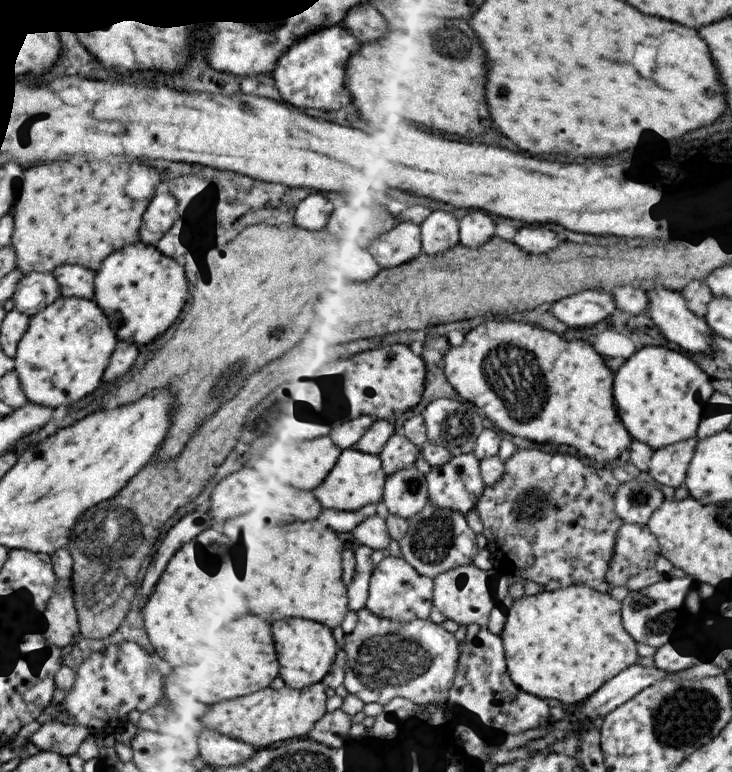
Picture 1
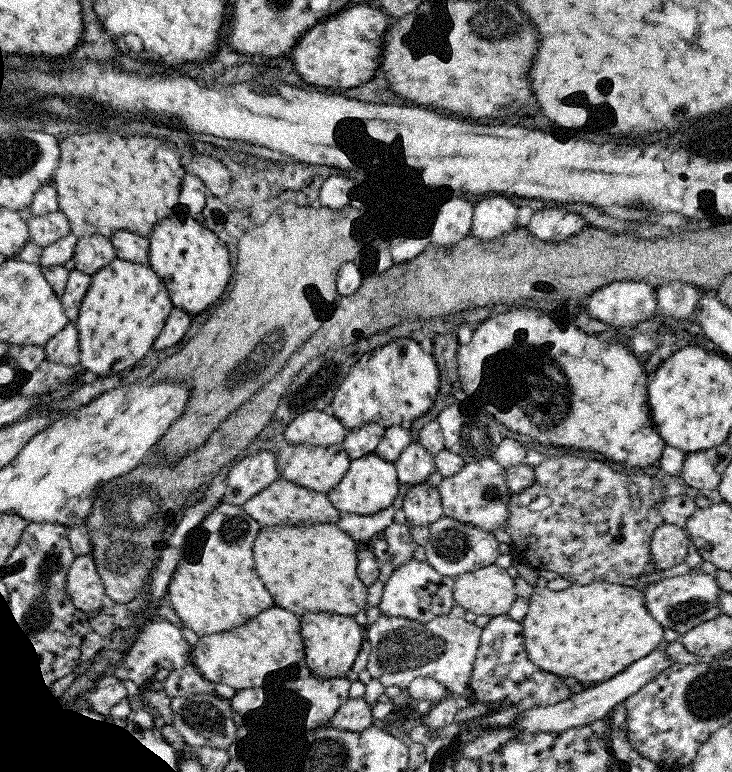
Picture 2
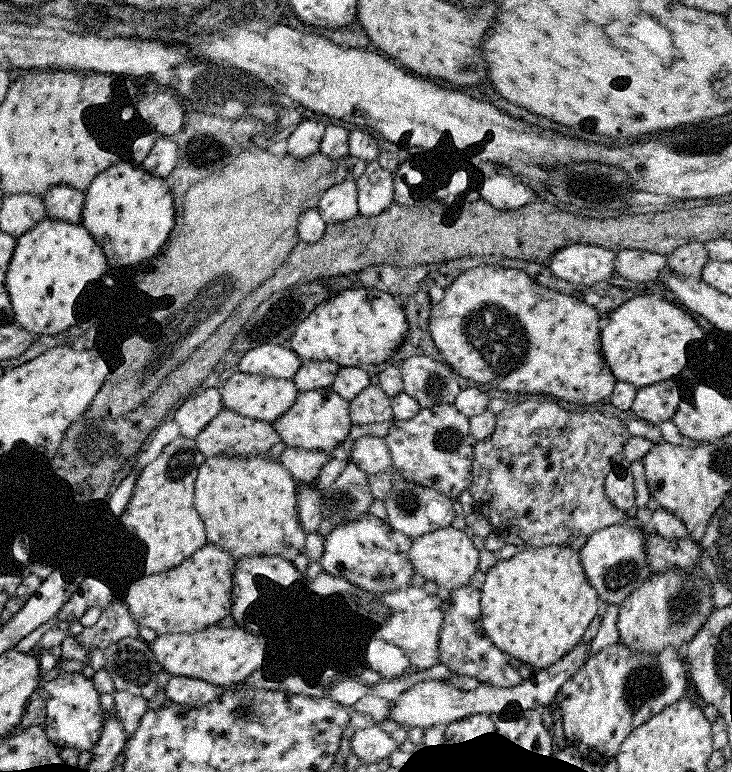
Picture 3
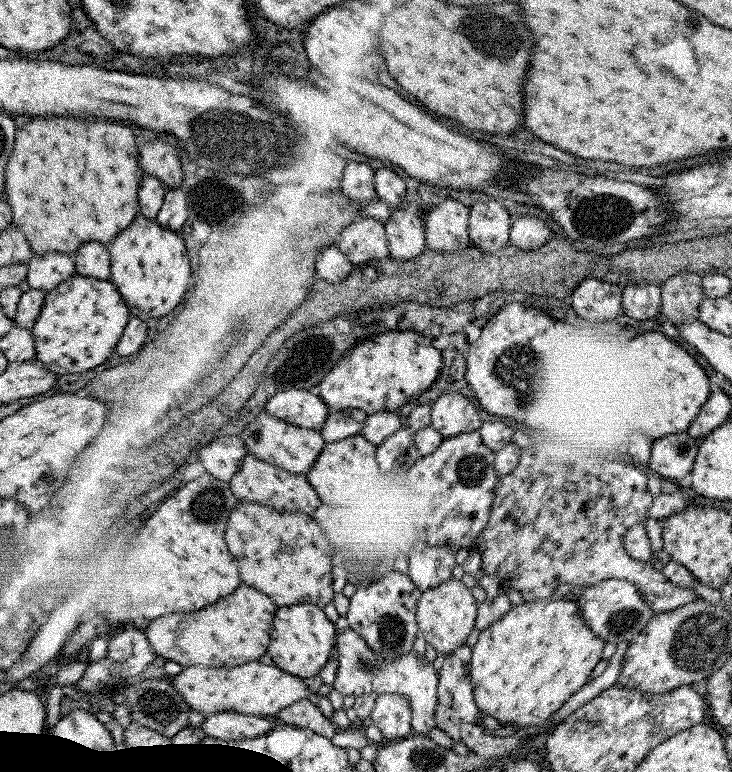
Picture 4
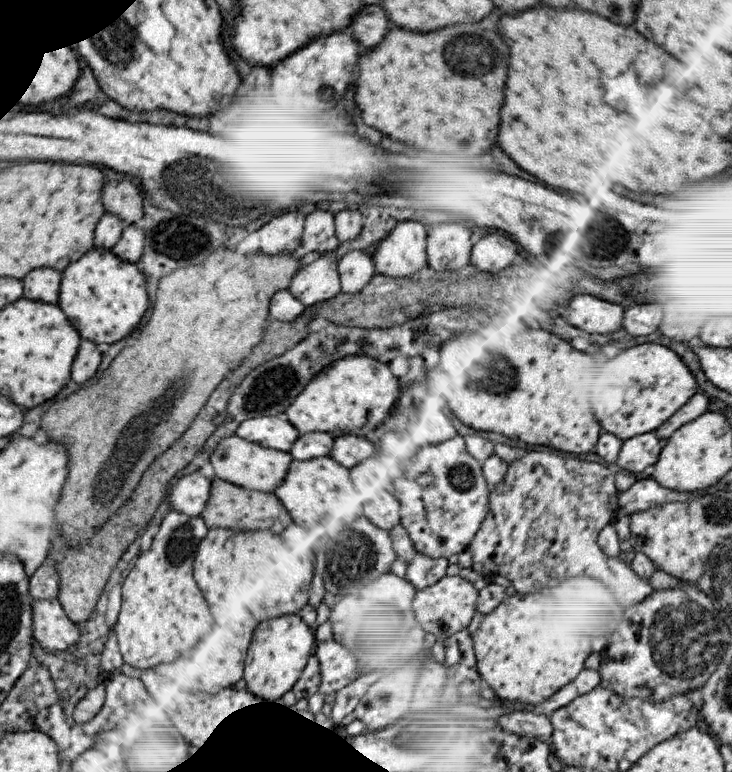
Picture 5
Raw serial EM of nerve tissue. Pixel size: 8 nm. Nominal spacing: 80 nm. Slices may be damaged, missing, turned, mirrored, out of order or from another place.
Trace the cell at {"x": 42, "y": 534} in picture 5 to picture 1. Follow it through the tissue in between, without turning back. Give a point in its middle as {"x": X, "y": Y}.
{"x": 33, "y": 509}

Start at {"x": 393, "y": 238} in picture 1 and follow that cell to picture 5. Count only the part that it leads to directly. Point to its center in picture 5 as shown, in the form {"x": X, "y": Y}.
{"x": 355, "y": 271}

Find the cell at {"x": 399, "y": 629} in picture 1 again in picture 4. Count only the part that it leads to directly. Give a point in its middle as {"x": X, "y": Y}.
{"x": 358, "y": 667}

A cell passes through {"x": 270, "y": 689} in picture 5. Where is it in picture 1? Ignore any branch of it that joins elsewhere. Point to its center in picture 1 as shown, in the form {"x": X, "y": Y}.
{"x": 305, "y": 649}

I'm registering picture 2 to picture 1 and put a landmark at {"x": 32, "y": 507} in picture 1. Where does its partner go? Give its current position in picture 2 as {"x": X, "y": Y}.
{"x": 50, "y": 474}

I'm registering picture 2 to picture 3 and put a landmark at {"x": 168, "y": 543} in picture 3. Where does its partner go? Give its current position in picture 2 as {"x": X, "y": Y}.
{"x": 233, "y": 606}

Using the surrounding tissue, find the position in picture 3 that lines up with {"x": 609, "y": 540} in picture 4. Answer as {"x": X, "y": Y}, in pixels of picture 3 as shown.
{"x": 596, "y": 488}

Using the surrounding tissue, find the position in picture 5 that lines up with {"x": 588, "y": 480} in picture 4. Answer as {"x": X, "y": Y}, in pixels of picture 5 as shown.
{"x": 559, "y": 483}

